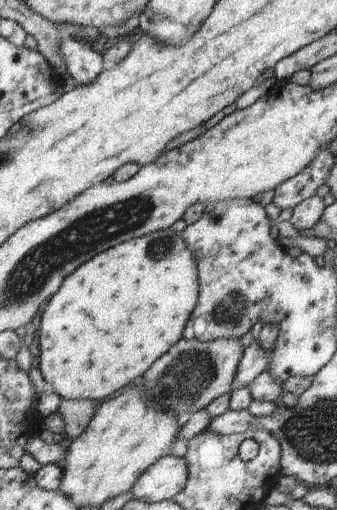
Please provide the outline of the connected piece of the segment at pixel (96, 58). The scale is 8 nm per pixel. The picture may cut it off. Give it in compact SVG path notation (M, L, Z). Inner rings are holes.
M72 37L60 42L60 58L78 86L92 84L105 69L103 55L99 50Z

